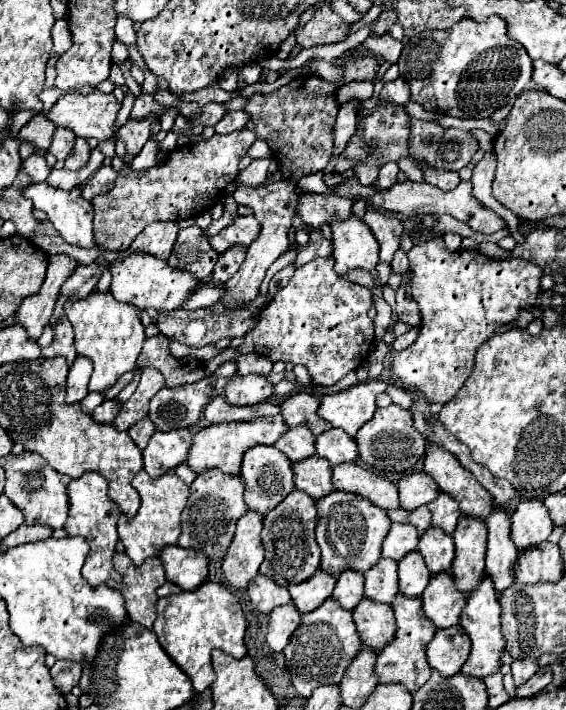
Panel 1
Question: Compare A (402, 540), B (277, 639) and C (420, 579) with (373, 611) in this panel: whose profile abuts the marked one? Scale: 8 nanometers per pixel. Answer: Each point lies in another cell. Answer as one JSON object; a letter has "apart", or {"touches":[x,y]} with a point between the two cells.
{"A":"apart","B":"apart","C":"apart"}

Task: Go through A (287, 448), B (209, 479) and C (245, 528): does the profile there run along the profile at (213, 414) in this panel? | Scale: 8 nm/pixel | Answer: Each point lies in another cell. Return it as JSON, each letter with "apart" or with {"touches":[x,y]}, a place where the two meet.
{"A":"apart","B":"apart","C":"apart"}

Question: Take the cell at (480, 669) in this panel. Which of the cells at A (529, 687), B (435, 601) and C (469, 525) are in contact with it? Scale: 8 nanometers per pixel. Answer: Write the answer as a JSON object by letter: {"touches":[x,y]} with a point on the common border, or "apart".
{"A":"apart","B":{"touches":[462,609]},"C":{"touches":[478,584]}}

